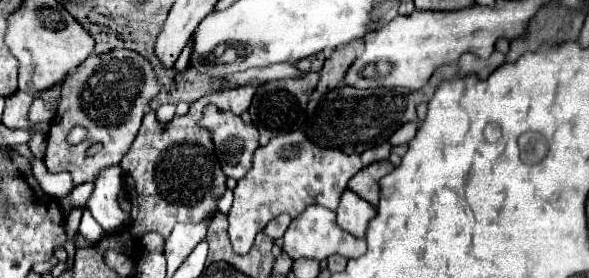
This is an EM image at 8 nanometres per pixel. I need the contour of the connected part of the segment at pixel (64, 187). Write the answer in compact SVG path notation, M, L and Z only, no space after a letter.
M31 159L31 171L37 177L37 181L41 183L43 191L51 197L65 197L71 189L73 189L73 181L69 173L49 173L45 163L41 159Z

